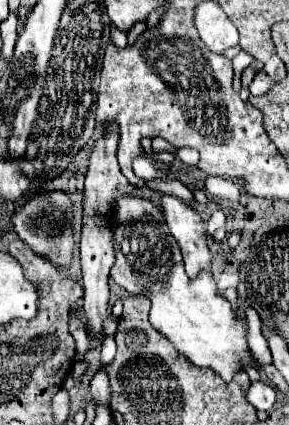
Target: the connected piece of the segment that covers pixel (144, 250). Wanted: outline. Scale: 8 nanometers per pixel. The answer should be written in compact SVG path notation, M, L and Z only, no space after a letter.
M129 194L117 202L115 210L115 222L109 224L115 238L115 264L109 278L131 296L147 296L151 300L149 322L169 338L175 350L185 354L195 366L211 368L231 382L237 370L253 364L253 358L245 340L245 324L233 314L227 298L219 294L211 272L203 270L197 278L187 276L179 244L171 238L161 208L151 200Z

